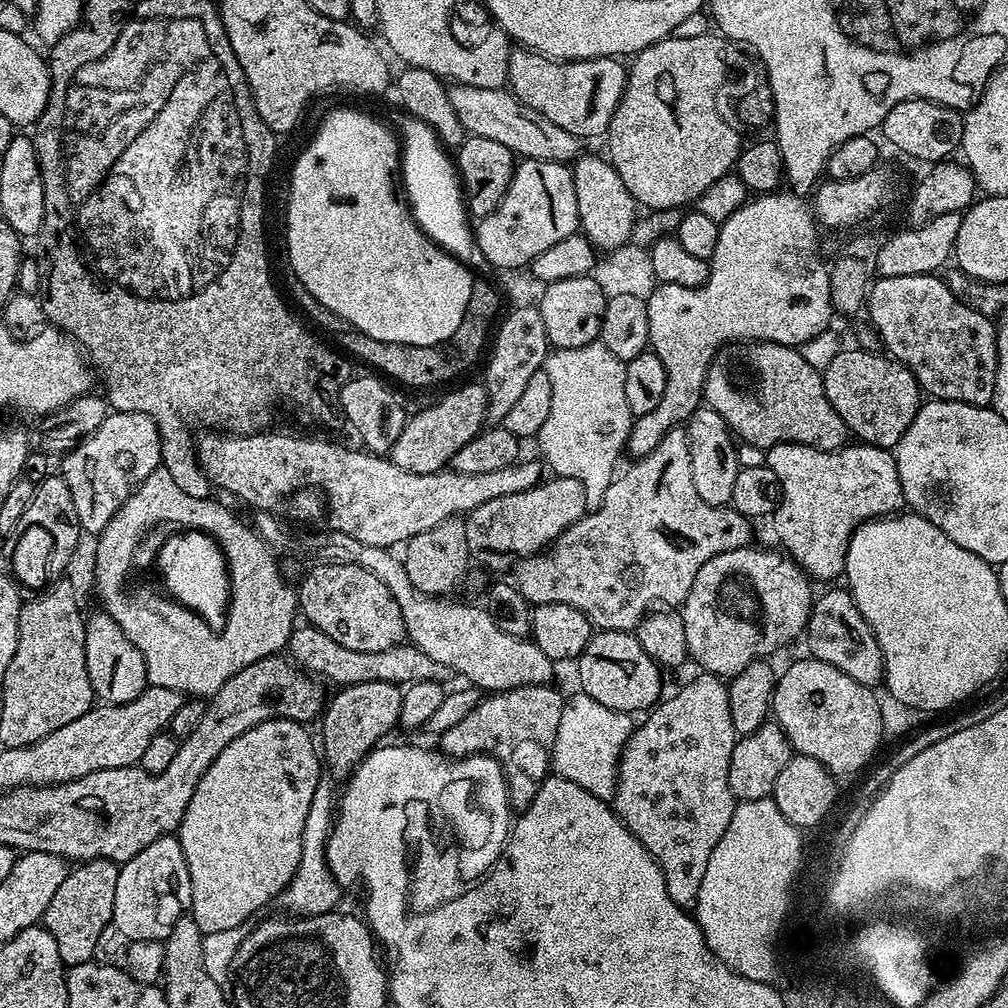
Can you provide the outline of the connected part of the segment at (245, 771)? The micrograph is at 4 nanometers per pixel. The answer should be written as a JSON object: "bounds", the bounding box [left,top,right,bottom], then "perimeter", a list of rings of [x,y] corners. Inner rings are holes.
{"bounds":[178,720,322,933],"perimeter":[[[267,720],[234,738],[214,762],[202,774],[198,786],[194,790],[194,798],[190,798],[190,806],[186,806],[186,814],[182,814],[182,822],[178,829],[178,839],[182,846],[182,854],[186,854],[186,866],[190,870],[190,886],[192,887],[192,903],[190,915],[192,921],[200,927],[201,932],[208,933],[218,930],[229,930],[230,927],[247,925],[247,920],[255,914],[259,908],[264,908],[272,899],[279,897],[285,891],[287,885],[294,878],[298,870],[299,859],[302,857],[302,830],[305,825],[306,814],[309,813],[310,802],[313,801],[314,792],[318,790],[322,781],[320,775],[320,764],[322,768],[322,756],[312,745],[312,736],[307,732],[305,725],[299,720]]]}

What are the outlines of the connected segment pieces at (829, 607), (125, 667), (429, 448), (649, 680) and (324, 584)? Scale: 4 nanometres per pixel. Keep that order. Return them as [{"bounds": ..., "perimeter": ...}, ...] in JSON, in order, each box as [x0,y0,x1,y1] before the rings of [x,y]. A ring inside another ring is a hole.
[{"bounds":[808,587,884,689],"perimeter":[[[843,587],[832,588],[815,597],[812,612],[808,615],[808,648],[811,659],[821,660],[854,678],[862,686],[875,689],[884,679],[884,659],[880,653],[878,642],[858,606]]]},{"bounds":[84,611,149,704],"perimeter":[[[104,611],[89,615],[84,625],[86,666],[90,674],[92,691],[95,699],[105,704],[134,702],[134,698],[138,698],[138,694],[142,694],[142,690],[149,685],[146,662],[125,628],[118,626],[111,611]]]},{"bounds":[390,383,488,474],"perimeter":[[[483,383],[464,384],[453,392],[444,392],[440,400],[421,412],[409,415],[402,434],[394,442],[390,458],[410,474],[434,474],[449,467],[454,454],[466,446],[485,427],[488,418],[488,395]]]},{"bounds":[575,631,664,713],"perimeter":[[[597,631],[575,664],[576,676],[580,679],[579,691],[594,698],[594,702],[602,702],[602,706],[610,706],[610,710],[643,713],[661,699],[660,691],[664,688],[664,680],[660,677],[662,669],[650,654],[646,654],[646,650],[642,650],[632,632]]]},{"bounds":[298,563,405,651],"perimeter":[[[317,563],[304,576],[304,581],[298,584],[298,608],[303,619],[322,634],[328,635],[335,642],[341,643],[347,649],[360,651],[382,651],[405,643],[402,610],[398,610],[398,602],[394,602],[394,594],[370,574],[370,570],[362,570],[362,566],[349,564]]]}]

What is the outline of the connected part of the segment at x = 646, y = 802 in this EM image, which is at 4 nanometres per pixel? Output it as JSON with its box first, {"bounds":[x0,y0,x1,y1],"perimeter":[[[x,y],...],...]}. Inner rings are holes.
{"bounds":[614,671,738,910],"perimeter":[[[701,671],[699,675],[689,684],[682,685],[669,700],[661,699],[643,717],[645,720],[633,727],[620,755],[620,766],[616,769],[614,797],[616,817],[656,859],[670,898],[685,910],[696,903],[698,886],[702,886],[702,877],[706,874],[706,862],[710,862],[714,846],[718,846],[722,834],[726,834],[726,826],[730,826],[730,818],[738,803],[728,788],[730,758],[738,739],[731,722],[728,684],[710,672]]]}

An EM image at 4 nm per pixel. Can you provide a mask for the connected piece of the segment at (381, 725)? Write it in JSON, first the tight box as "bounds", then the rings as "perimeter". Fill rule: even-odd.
{"bounds":[319,681,402,770],"perimeter":[[[386,681],[358,682],[345,684],[339,689],[336,697],[327,701],[319,721],[320,732],[324,735],[322,756],[332,768],[354,770],[364,757],[381,743],[380,740],[400,722],[402,698],[401,685]],[[324,720],[324,721],[323,721]]]}

